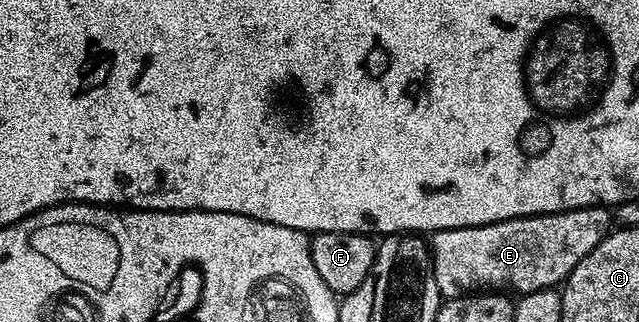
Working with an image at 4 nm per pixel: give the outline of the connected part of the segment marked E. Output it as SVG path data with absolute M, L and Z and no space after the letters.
M594 206L592 208L571 208L567 212L551 212L539 216L522 216L519 220L500 220L494 224L484 224L478 228L445 228L441 232L434 232L431 236L431 255L433 257L433 273L435 274L435 282L437 290L442 297L452 298L462 294L473 294L478 290L509 290L505 288L514 288L517 294L526 292L534 292L535 290L543 290L544 288L557 288L571 274L571 270L575 270L575 266L587 254L591 254L591 250L595 250L595 246L599 246L599 242L603 237L608 236L611 231L611 212L608 207Z

